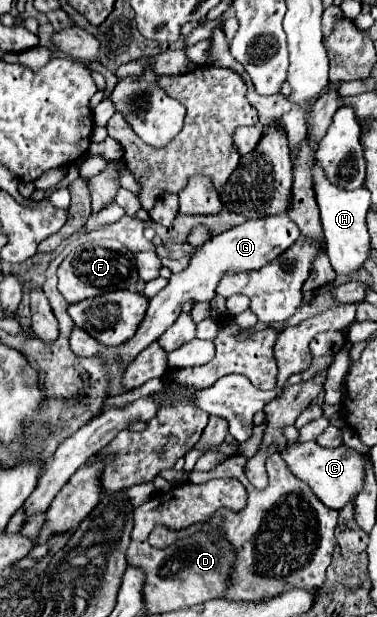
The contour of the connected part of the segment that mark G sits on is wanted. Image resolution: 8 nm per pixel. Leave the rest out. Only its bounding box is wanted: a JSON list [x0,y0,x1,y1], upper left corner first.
[119,216,301,364]

